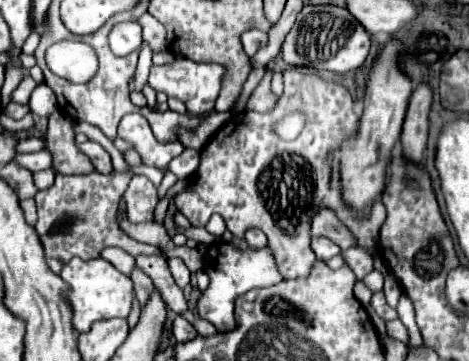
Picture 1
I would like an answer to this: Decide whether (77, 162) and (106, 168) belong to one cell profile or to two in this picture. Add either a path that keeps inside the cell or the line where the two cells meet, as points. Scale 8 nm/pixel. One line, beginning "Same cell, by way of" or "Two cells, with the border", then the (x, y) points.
Two cells, with the border (77, 145), (78, 150), (80, 150), (80, 152), (83, 152), (92, 161), (95, 171)

